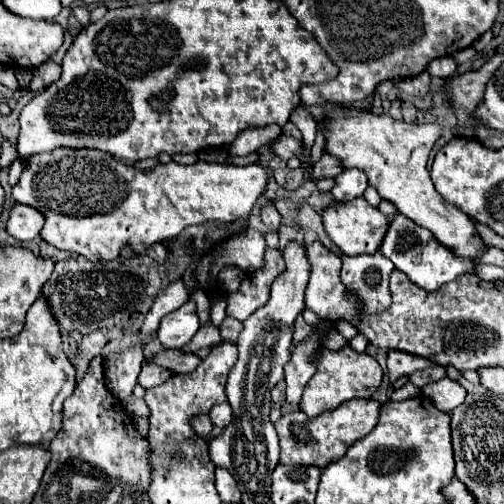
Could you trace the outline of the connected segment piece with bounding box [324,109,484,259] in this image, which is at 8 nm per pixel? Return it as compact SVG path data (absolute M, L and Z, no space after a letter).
M336 111L326 123L326 153L336 155L344 169L358 167L366 171L368 183L378 189L382 199L396 205L398 213L410 217L420 227L432 231L432 235L446 247L454 249L456 255L464 259L474 259L482 253L484 241L474 229L474 221L446 203L434 189L430 173L426 169L432 145L440 137L438 123L404 123L394 121L390 115L372 115L364 111Z

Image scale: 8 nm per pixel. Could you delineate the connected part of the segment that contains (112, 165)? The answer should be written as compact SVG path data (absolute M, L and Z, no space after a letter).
M50 151L34 155L26 163L20 183L14 185L12 197L16 203L30 205L44 213L46 225L42 229L42 239L50 245L66 251L84 255L90 261L112 261L122 255L124 249L132 249L136 255L146 255L156 243L168 243L178 237L178 233L196 223L222 221L230 223L236 219L246 219L268 185L268 171L262 165L218 165L198 161L196 165L178 165L170 161L168 165L156 165L150 171L138 171L122 161L114 161L112 155L102 155L102 151Z

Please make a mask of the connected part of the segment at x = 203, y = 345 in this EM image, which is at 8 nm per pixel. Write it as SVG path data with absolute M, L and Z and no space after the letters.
M204 323L204 325L200 325L196 337L186 345L184 352L196 353L198 349L210 349L210 347L218 345L220 341L222 341L222 339L220 339L220 331L218 331L218 327L212 325L212 323Z

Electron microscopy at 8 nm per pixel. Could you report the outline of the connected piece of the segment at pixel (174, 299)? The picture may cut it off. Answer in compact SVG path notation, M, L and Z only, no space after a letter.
M178 279L178 281L172 283L172 285L168 285L166 289L162 289L162 291L158 293L152 309L148 311L140 333L142 333L142 335L150 335L152 331L156 331L160 319L166 317L168 313L172 313L174 309L182 307L182 305L186 303L186 299L188 299L188 289L184 287L184 281L182 281L182 279Z

